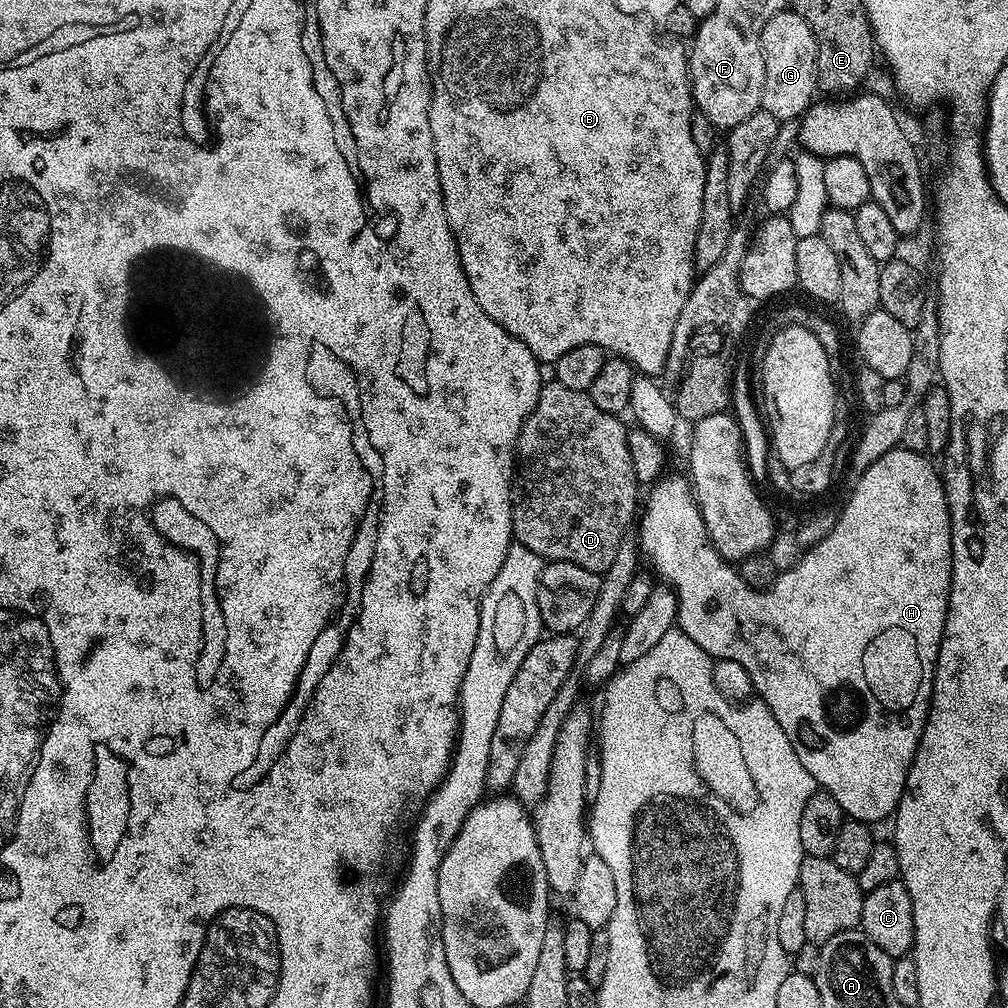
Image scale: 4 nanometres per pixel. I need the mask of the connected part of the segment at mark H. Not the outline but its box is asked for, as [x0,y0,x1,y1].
[638,446,952,826]

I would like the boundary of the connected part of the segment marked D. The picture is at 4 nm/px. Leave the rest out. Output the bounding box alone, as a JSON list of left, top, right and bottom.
[512,382,638,574]

